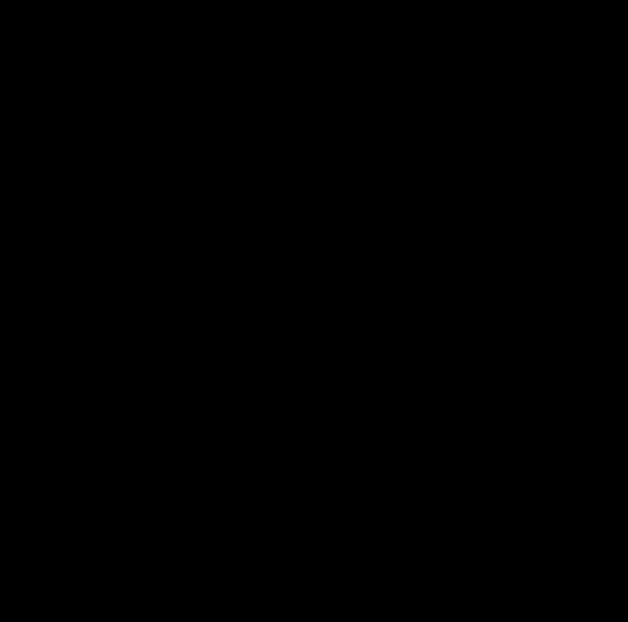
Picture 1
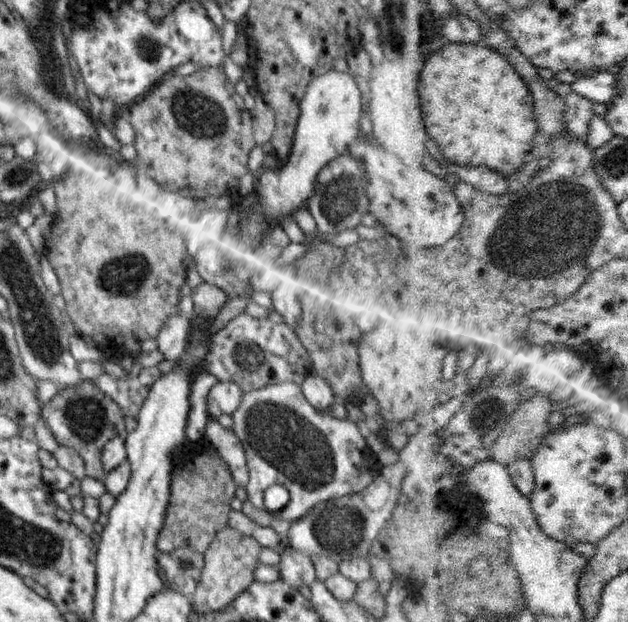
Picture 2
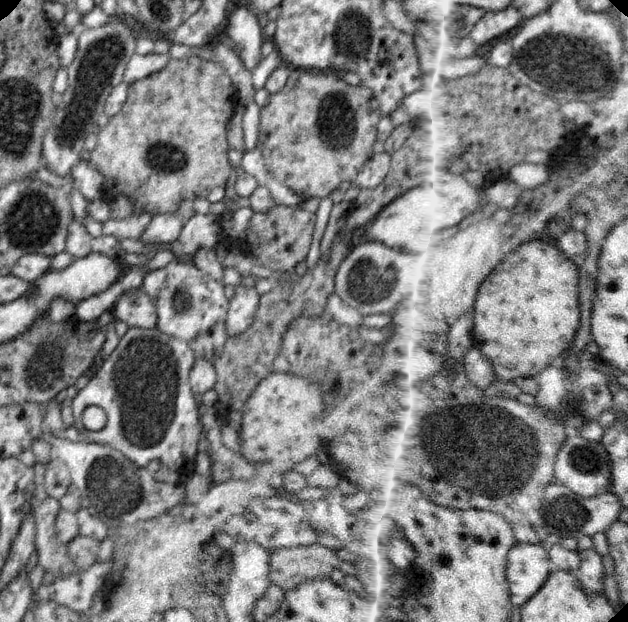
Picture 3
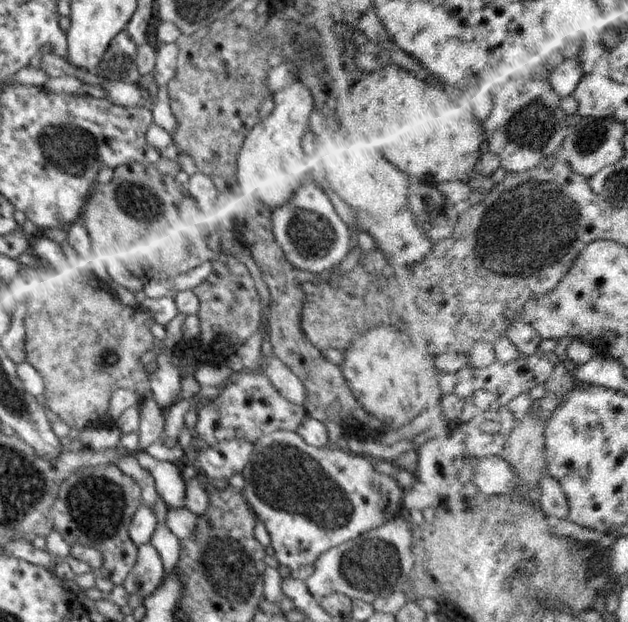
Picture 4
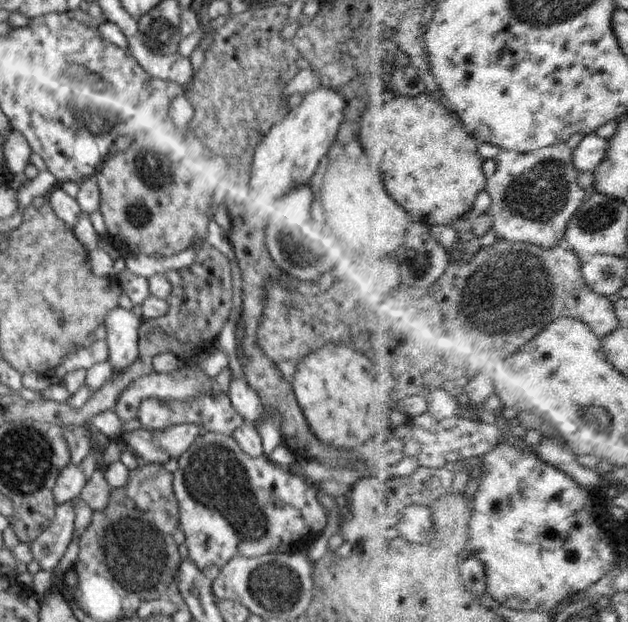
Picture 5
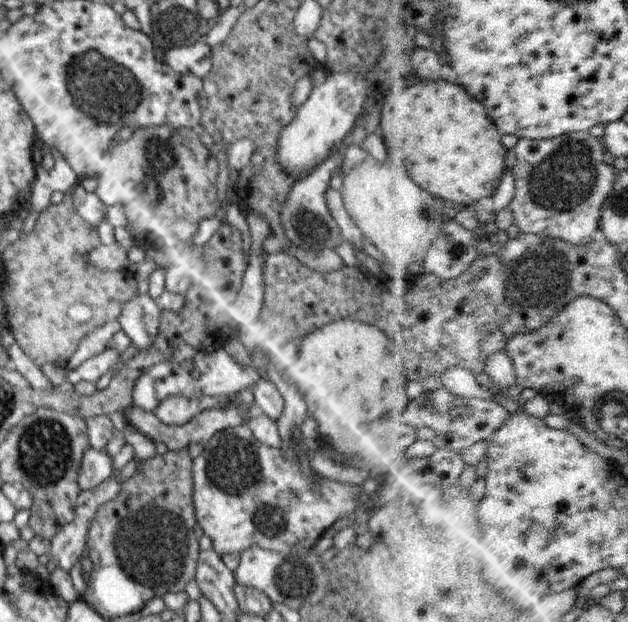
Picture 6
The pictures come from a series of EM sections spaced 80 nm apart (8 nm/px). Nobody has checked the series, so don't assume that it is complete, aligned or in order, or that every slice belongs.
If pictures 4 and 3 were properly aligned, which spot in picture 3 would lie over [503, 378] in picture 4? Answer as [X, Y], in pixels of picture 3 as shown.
[337, 512]

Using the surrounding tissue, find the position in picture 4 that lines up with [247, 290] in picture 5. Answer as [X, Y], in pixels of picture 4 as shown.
[266, 287]

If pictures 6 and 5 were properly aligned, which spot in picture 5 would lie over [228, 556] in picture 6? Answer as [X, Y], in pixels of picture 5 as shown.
[203, 564]

